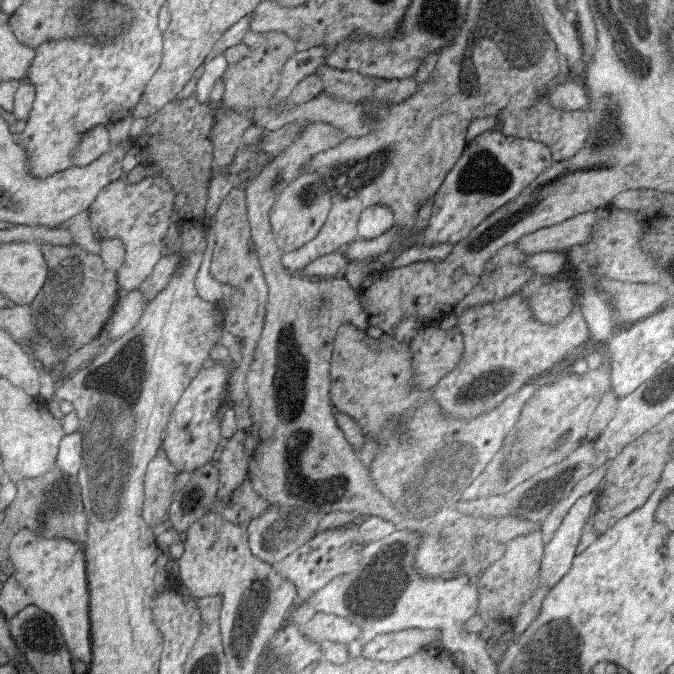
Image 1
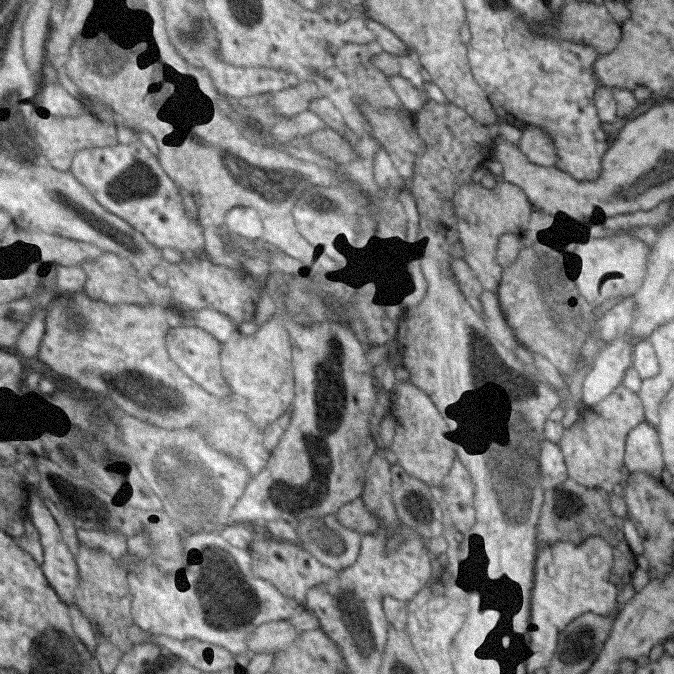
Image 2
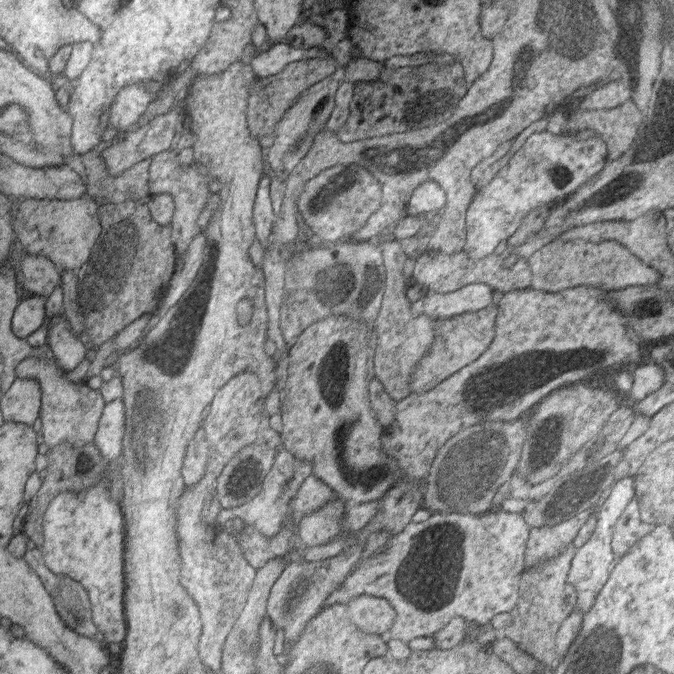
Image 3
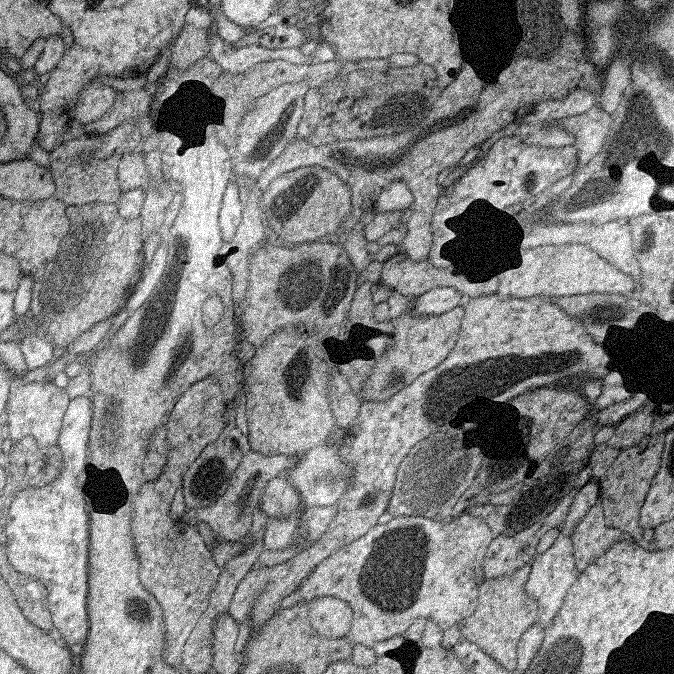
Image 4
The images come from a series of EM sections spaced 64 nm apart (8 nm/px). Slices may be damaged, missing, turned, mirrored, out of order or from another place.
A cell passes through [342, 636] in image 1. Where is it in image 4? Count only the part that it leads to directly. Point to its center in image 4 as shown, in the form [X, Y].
[331, 617]

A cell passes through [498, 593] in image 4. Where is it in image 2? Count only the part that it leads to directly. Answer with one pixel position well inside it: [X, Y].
[104, 593]

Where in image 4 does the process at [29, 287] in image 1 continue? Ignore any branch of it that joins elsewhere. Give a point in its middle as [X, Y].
[30, 232]

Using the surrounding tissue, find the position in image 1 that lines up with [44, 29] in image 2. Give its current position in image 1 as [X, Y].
[576, 31]

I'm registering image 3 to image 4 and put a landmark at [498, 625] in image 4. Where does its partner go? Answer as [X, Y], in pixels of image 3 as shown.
[532, 622]

